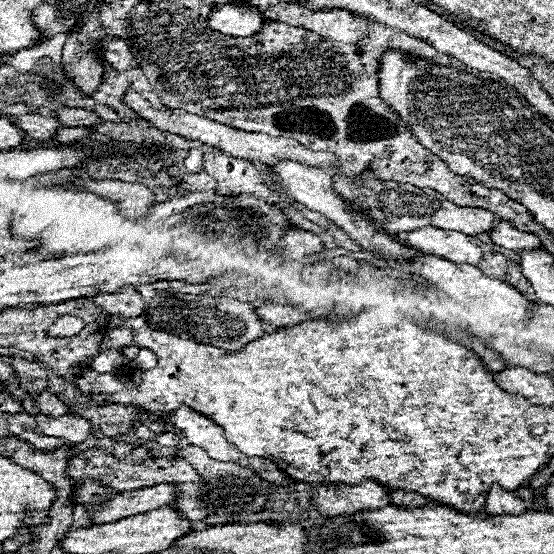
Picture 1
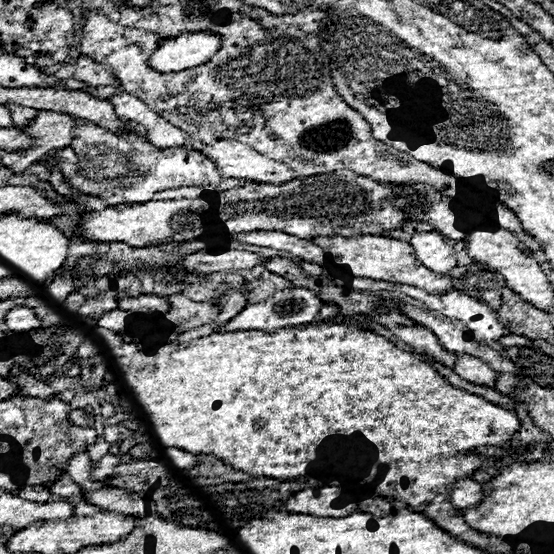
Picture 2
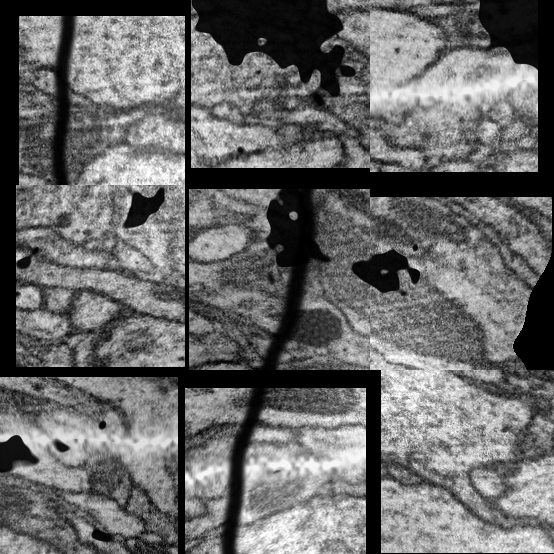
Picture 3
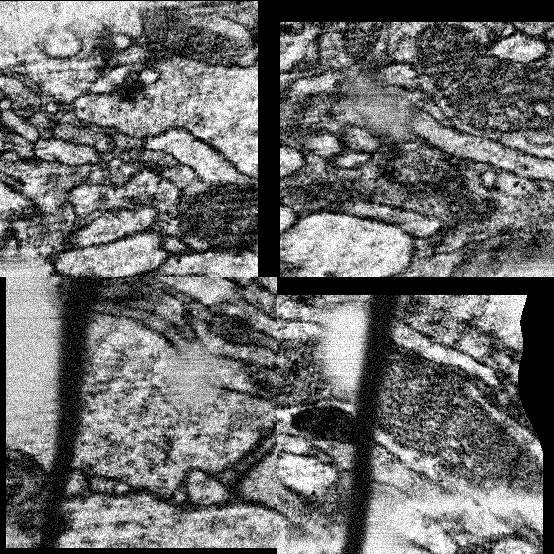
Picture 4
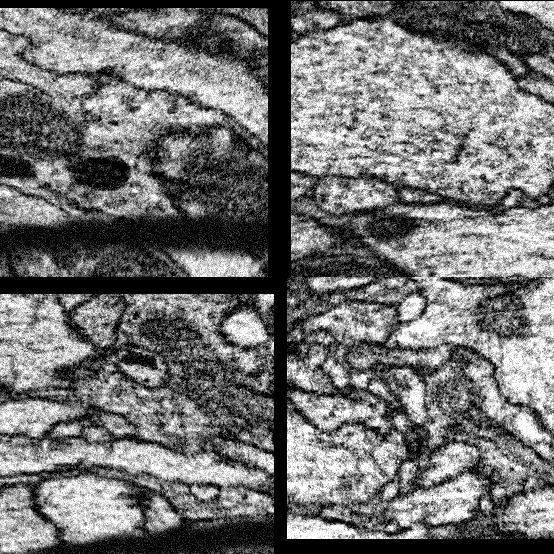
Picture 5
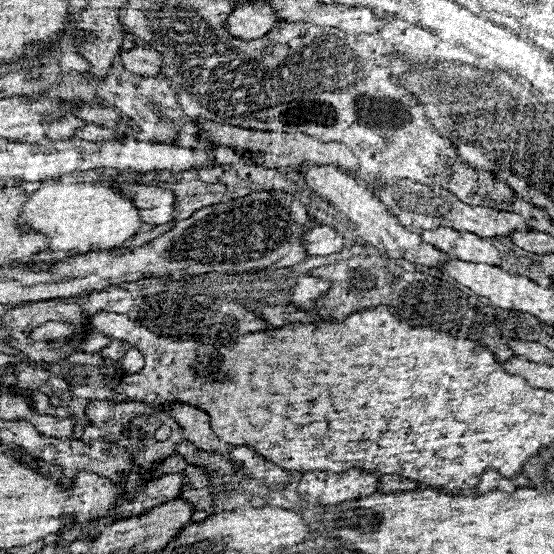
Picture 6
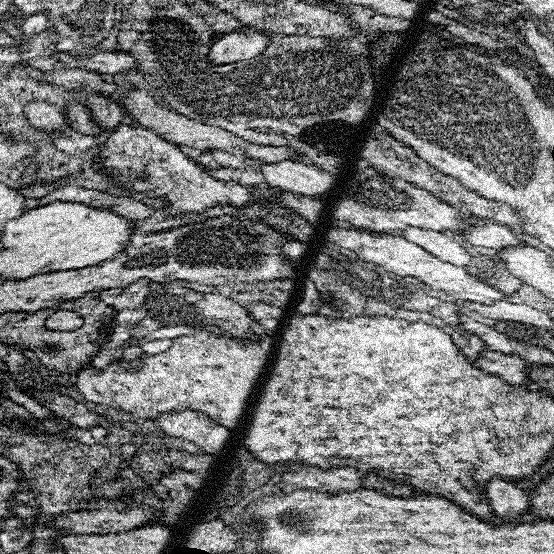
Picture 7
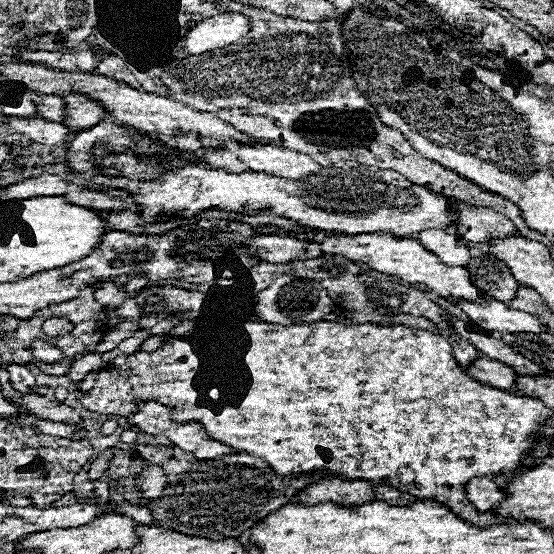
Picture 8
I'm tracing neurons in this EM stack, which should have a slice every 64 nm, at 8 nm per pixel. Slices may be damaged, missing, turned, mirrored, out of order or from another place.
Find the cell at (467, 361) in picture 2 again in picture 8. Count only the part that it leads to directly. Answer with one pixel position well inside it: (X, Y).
(484, 370)

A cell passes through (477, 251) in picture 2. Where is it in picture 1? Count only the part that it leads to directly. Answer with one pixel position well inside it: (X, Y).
(547, 274)

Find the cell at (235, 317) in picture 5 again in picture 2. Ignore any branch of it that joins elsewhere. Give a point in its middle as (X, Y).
(184, 51)

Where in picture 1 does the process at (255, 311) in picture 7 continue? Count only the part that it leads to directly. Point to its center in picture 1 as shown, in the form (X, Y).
(280, 316)

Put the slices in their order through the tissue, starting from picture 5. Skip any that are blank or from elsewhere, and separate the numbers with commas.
5, 6, 1, 4, 7, 8, 3, 2

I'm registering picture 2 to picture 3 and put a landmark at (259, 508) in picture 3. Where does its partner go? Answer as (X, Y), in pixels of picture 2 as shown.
(277, 321)

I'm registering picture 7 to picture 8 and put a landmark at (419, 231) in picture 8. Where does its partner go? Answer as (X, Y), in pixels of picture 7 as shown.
(403, 228)

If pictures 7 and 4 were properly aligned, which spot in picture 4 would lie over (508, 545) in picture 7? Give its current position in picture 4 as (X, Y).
(202, 532)

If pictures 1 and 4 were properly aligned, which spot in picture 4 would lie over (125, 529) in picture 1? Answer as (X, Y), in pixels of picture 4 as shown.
(121, 250)

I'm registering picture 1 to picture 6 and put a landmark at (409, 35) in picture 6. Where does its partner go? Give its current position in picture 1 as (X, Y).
(405, 50)

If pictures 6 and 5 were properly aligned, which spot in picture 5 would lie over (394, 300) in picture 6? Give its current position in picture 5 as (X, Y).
(398, 5)

